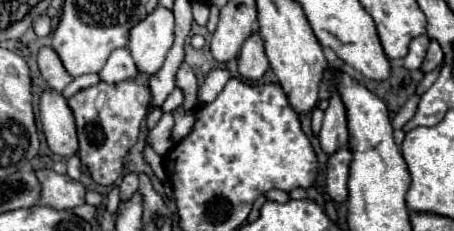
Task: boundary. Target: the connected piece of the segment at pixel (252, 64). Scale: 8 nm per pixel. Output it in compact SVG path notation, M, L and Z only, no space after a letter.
M254 31L242 45L240 59L238 59L238 71L246 81L256 81L264 75L268 69L268 57L264 53L264 41L258 31Z

